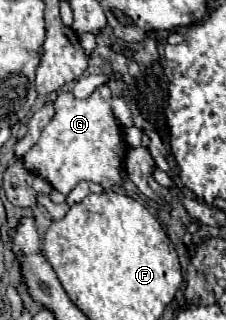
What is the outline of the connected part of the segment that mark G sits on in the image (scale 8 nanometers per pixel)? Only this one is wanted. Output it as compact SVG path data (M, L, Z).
M100 85L88 99L80 101L68 91L60 91L54 99L54 117L44 127L38 143L24 155L24 167L46 179L62 195L68 195L80 181L94 181L106 189L120 185L120 167L126 157L124 131L112 115L110 89Z

